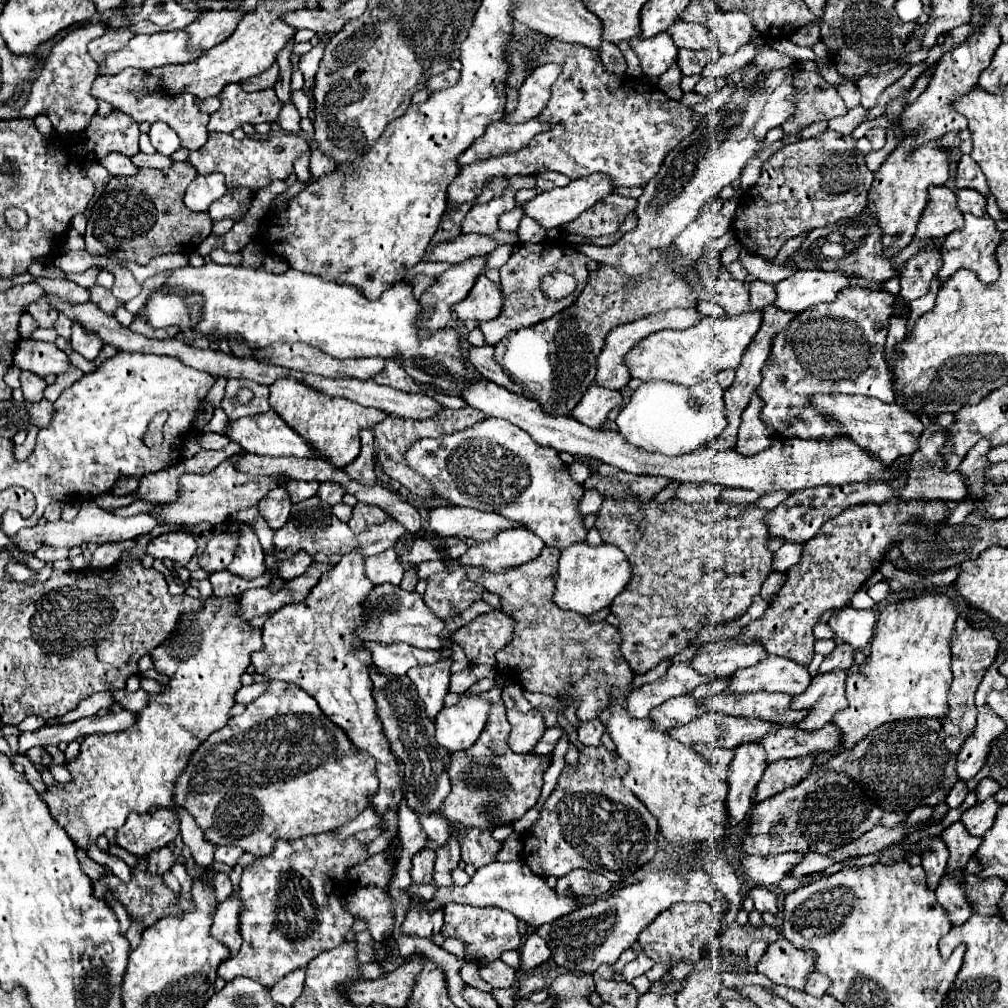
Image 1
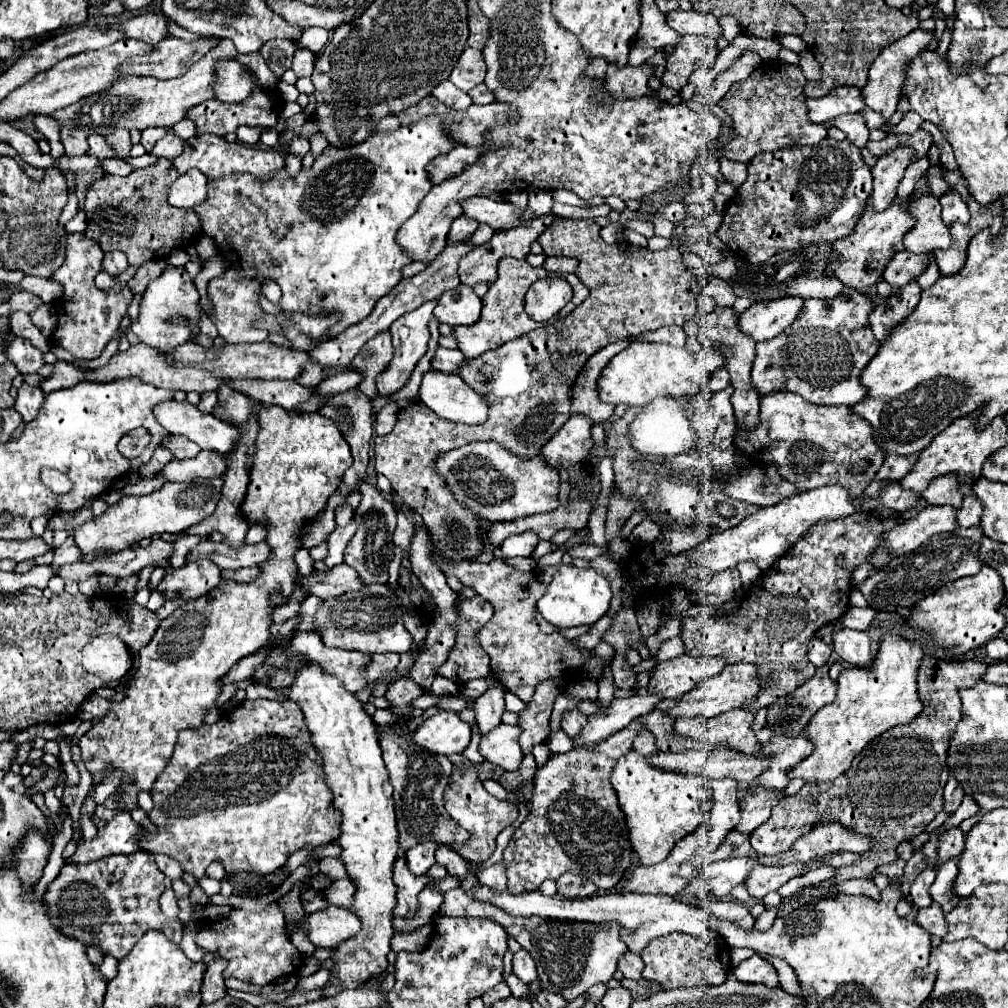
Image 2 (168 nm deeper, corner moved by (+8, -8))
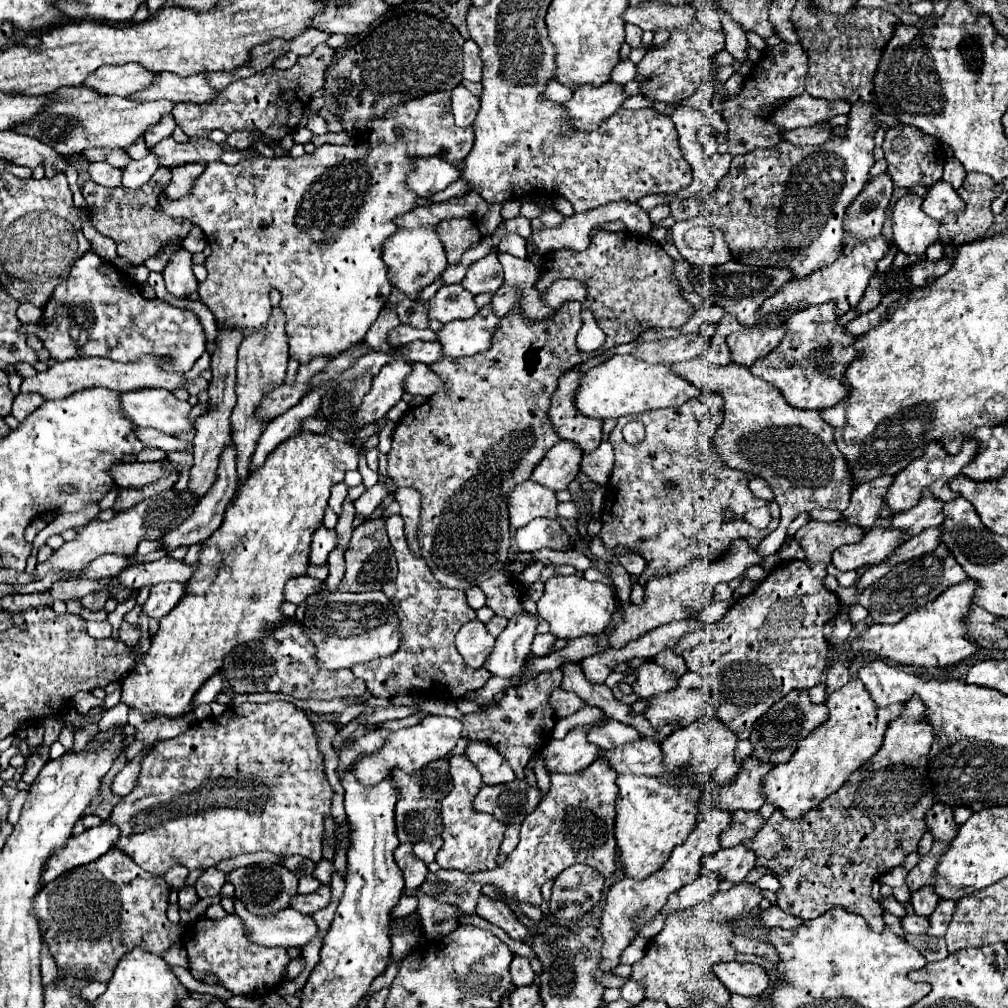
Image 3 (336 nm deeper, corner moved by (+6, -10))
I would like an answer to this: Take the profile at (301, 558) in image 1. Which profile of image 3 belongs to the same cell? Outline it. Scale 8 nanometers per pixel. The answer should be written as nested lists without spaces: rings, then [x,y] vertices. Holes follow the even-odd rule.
[[[324,526],[314,532],[314,540],[312,540],[312,554],[310,554],[310,564],[312,566],[324,566],[328,560],[328,554],[336,548],[338,544],[338,536],[334,530],[326,530]]]

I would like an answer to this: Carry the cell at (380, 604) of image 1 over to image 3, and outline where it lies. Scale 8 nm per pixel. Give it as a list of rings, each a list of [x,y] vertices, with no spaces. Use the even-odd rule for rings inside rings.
[[[334,592],[322,598],[314,608],[306,610],[302,620],[304,632],[316,644],[318,664],[326,670],[352,668],[354,664],[366,664],[376,658],[392,656],[400,646],[400,620],[396,606],[384,596],[384,592]]]

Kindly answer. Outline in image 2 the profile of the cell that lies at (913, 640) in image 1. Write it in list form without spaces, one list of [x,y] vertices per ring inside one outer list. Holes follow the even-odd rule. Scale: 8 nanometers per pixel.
[[[888,632],[880,642],[880,650],[870,670],[842,670],[838,678],[836,700],[818,710],[810,724],[804,728],[804,734],[814,744],[814,750],[808,758],[798,762],[794,770],[790,770],[788,778],[802,778],[804,782],[832,782],[850,768],[852,760],[874,738],[892,726],[912,722],[912,718],[922,712],[922,702],[916,690],[916,674],[920,662],[922,646],[918,642],[910,642],[898,634]]]

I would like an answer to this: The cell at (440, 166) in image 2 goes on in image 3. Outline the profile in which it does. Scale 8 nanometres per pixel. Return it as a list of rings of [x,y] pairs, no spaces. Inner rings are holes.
[[[438,156],[418,158],[416,162],[418,162],[418,168],[408,176],[408,186],[420,198],[442,192],[460,178],[460,170],[452,162],[446,162]]]

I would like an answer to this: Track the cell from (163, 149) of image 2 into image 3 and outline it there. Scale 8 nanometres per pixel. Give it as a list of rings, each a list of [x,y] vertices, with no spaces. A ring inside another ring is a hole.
[[[150,152],[144,160],[134,160],[124,168],[122,184],[128,188],[140,188],[154,176],[158,168],[160,168],[160,156]]]

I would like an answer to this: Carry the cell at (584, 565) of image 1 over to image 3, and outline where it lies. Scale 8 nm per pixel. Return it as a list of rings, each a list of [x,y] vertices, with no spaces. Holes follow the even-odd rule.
[[[552,576],[546,586],[544,594],[538,600],[538,614],[550,624],[550,632],[556,638],[580,638],[586,634],[602,632],[612,618],[616,608],[614,588],[602,582],[588,582],[582,576]]]

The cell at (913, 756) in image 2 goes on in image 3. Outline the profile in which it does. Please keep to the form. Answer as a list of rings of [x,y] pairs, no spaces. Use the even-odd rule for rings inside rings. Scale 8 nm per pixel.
[[[912,696],[900,718],[904,718],[904,722],[892,722],[888,726],[882,748],[862,768],[858,768],[838,792],[796,820],[788,820],[784,810],[774,810],[760,832],[750,842],[746,842],[746,846],[756,852],[758,866],[772,868],[778,874],[782,888],[778,890],[776,904],[784,912],[802,920],[810,920],[832,910],[834,906],[844,906],[864,916],[872,930],[884,928],[882,908],[872,900],[872,880],[878,880],[888,870],[900,866],[910,852],[918,850],[918,840],[928,830],[926,814],[934,804],[932,782],[926,776],[926,764],[930,746],[936,740],[936,730],[928,720],[924,720],[926,704],[918,696]]]

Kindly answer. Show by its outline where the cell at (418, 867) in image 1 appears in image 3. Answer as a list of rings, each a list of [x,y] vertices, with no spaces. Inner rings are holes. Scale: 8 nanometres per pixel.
[[[436,838],[436,840],[428,840],[428,842],[420,842],[414,846],[414,854],[418,860],[422,860],[424,864],[430,864],[434,862],[434,856],[436,852],[440,850],[442,846],[442,838]]]

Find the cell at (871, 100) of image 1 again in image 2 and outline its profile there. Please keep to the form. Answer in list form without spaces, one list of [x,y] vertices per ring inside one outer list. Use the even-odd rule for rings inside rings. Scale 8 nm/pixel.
[[[842,86],[822,98],[806,98],[806,108],[808,108],[810,122],[820,124],[836,116],[862,110],[864,100],[862,100],[860,90],[856,90],[854,86]]]

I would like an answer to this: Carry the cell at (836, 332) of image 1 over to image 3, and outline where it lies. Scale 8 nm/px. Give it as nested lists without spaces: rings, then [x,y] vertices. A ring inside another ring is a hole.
[[[836,302],[798,310],[786,320],[786,324],[788,332],[784,340],[768,356],[756,360],[750,372],[784,392],[784,398],[794,408],[822,410],[844,400],[850,390],[848,384],[844,384],[844,374],[852,360],[860,356],[854,346],[860,336],[850,336],[846,328],[838,324]]]

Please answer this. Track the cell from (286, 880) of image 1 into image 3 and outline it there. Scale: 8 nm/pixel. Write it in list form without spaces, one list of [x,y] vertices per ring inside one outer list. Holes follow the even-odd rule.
[[[236,914],[224,916],[222,920],[200,918],[188,924],[182,934],[182,942],[188,950],[190,972],[194,974],[194,978],[200,980],[206,972],[212,972],[218,976],[220,984],[228,988],[232,994],[262,996],[274,990],[282,982],[282,976],[286,974],[286,966],[290,962],[288,950],[254,944],[246,934],[244,922]]]

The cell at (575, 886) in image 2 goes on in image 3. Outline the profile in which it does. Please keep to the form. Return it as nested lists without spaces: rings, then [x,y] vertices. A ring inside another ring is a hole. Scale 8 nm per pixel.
[[[568,866],[554,880],[550,912],[560,922],[576,920],[580,914],[588,912],[594,904],[598,904],[602,896],[604,880],[602,876],[588,866]]]

